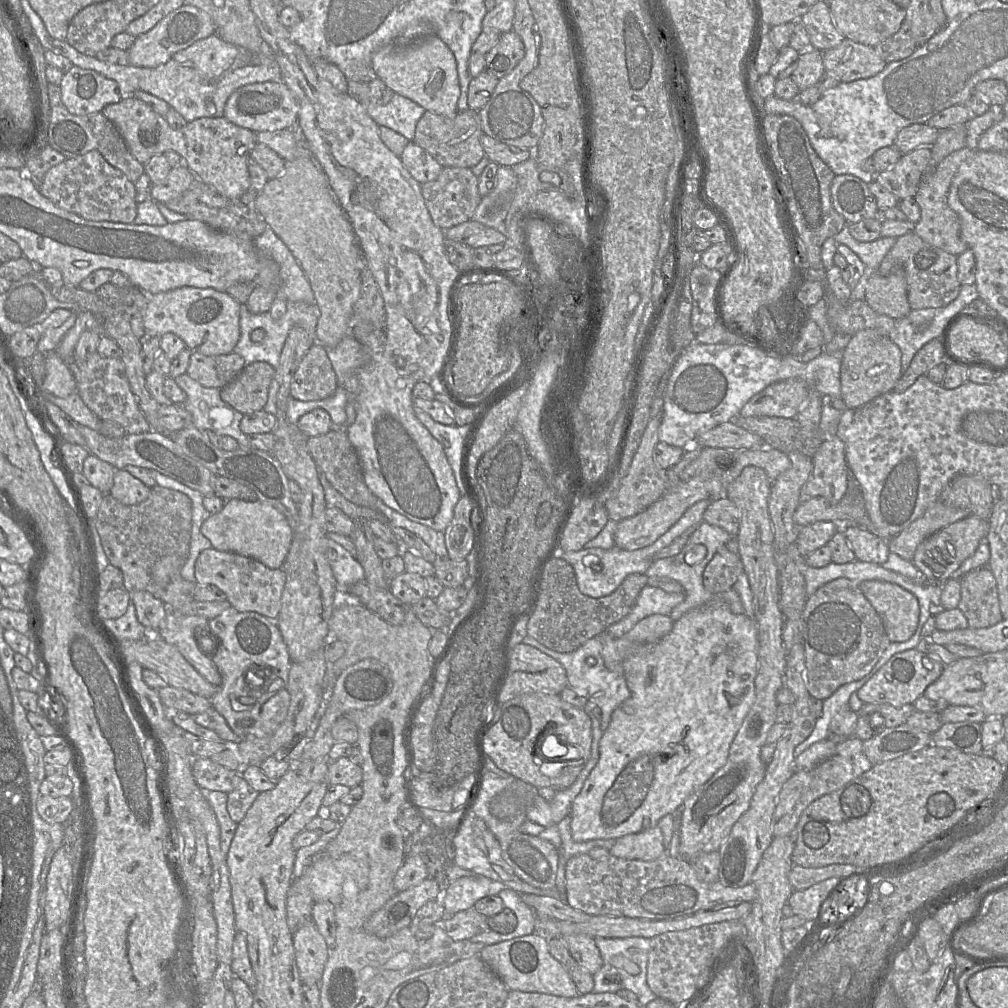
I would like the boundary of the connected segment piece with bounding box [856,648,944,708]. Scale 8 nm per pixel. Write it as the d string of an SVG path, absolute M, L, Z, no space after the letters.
M916 648L894 654L869 681L857 690L858 698L864 704L890 704L895 708L913 704L918 697L923 695L927 686L940 677L944 668L937 655L929 654L933 667L927 670L922 664L924 655Z

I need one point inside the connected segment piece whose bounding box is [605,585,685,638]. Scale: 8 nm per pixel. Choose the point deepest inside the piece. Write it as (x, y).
(651, 600)

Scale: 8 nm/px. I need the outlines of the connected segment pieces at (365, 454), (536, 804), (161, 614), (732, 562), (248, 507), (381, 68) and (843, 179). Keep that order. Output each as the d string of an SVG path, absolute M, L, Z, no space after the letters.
M352 315L350 333L367 348L371 357L371 361L358 373L358 393L356 396L351 396L356 408L356 418L347 428L348 438L361 465L364 482L369 490L388 507L409 520L435 531L444 532L453 518L455 505L461 496L442 445L416 416L412 390L419 381L423 381L424 372L417 364L406 364L399 368L394 364L393 359L386 357L386 322L384 329L381 325L371 322L356 322Z
M588 702L584 707L585 712L592 720L592 747L591 756L580 772L575 782L568 788L558 790L552 801L546 801L538 793L532 804L526 810L526 820L520 826L520 832L539 836L545 829L557 825L566 816L570 816L574 799L580 793L585 780L596 766L599 760L599 743L603 736L600 721L593 716L593 709L596 704Z
M147 591L131 593L138 621L147 628L149 633L157 633L167 614L167 605Z
M723 545L705 567L703 585L708 592L720 594L732 589L743 572L744 566L739 554L729 551Z
M240 499L225 501L224 507L219 513L211 515L204 521L201 527L201 533L211 542L212 548L247 556L271 569L282 568L294 535L286 516L273 506L259 500L248 502Z
M436 35L414 43L392 42L380 47L372 57L373 76L379 77L393 93L406 97L447 118L454 118L460 96L456 60L452 51Z
M849 174L836 175L830 192L834 209L848 224L879 217L874 195L859 178Z

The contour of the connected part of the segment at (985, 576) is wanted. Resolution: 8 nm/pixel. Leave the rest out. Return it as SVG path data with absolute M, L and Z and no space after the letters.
M988 567L966 573L959 582L961 596L957 607L966 617L969 628L988 628L1003 619L997 582Z

